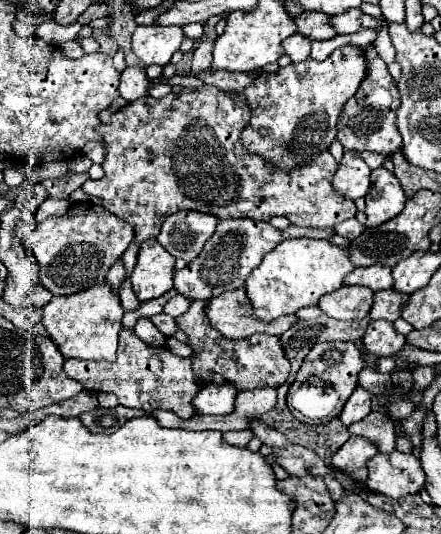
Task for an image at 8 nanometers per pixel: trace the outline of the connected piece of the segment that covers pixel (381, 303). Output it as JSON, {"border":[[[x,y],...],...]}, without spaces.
{"border":[[[381,290],[381,292],[375,292],[375,302],[373,302],[373,308],[369,312],[369,318],[371,320],[397,320],[401,318],[401,308],[409,302],[409,296],[407,294],[399,294],[397,290]]]}

